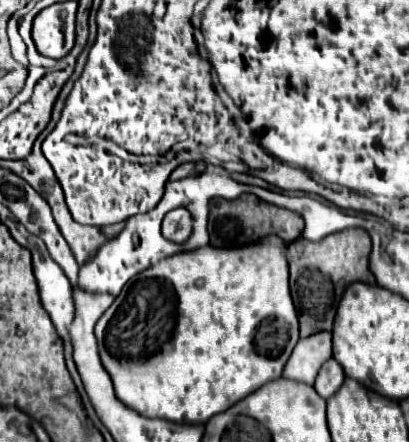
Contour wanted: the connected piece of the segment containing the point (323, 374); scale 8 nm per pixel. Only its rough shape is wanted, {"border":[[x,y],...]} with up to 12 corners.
{"border":[[335,358],[327,360],[315,380],[321,398],[331,398],[345,382]]}

